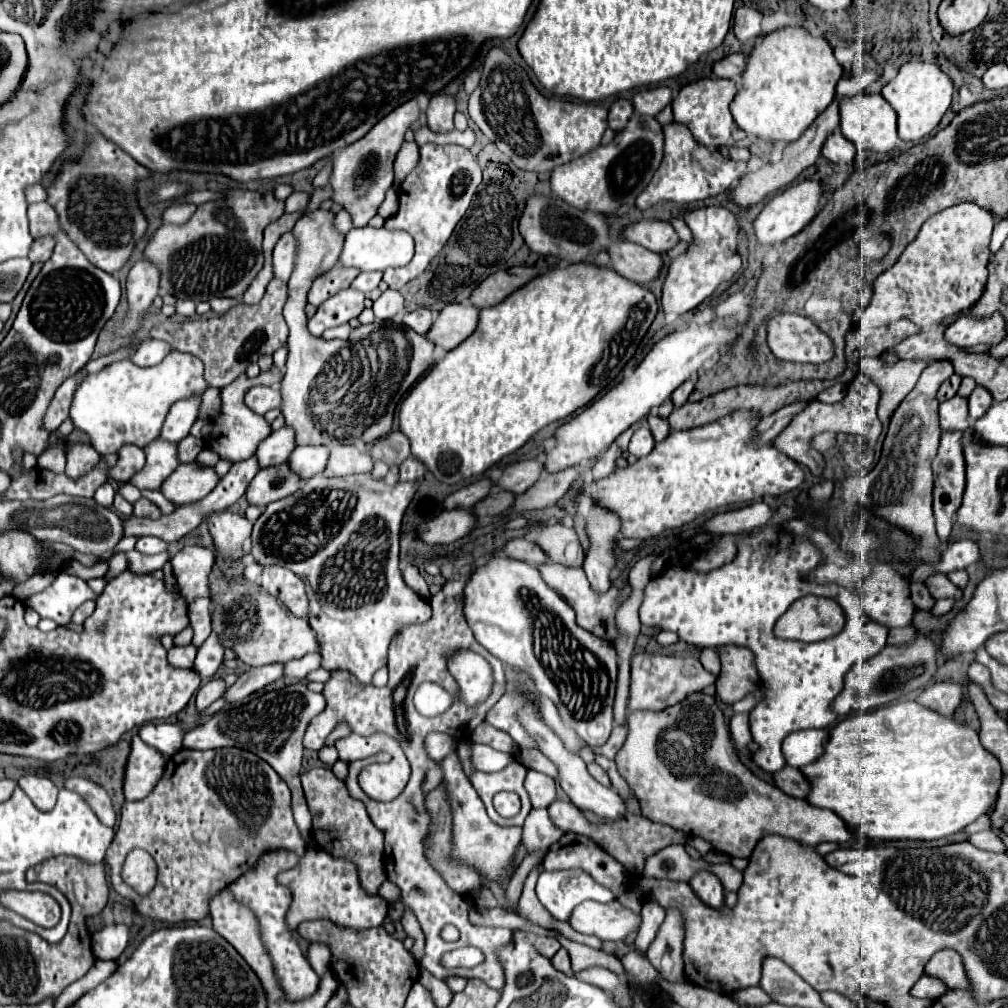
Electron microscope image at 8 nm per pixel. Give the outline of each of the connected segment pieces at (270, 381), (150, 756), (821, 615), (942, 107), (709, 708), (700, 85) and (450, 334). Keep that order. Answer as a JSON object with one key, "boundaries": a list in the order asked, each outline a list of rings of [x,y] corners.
{"boundaries":[[[[273,367],[269,373],[261,373],[255,379],[247,379],[245,375],[241,375],[231,385],[221,389],[223,409],[221,409],[219,419],[215,421],[213,433],[205,439],[205,445],[211,447],[213,451],[217,451],[221,459],[229,459],[231,463],[237,463],[237,461],[243,461],[243,459],[249,459],[251,455],[255,455],[255,449],[259,447],[259,443],[271,433],[271,425],[265,421],[263,415],[257,415],[249,407],[245,407],[243,395],[253,385],[275,385],[275,383],[279,383],[279,379],[281,379],[281,373]]],[[[137,735],[131,743],[131,755],[125,769],[125,797],[129,801],[143,799],[157,785],[159,777],[165,769],[165,757],[157,753],[157,749],[145,745]]],[[[807,595],[795,601],[777,621],[775,635],[779,639],[815,643],[837,635],[843,625],[845,613],[833,599]]],[[[905,63],[899,69],[897,77],[881,89],[881,95],[897,113],[899,137],[903,141],[919,141],[937,127],[937,123],[949,109],[953,97],[953,83],[933,63]]],[[[691,693],[681,703],[667,707],[663,711],[629,711],[627,713],[627,739],[615,757],[619,773],[631,785],[635,797],[639,799],[641,813],[673,829],[683,831],[685,835],[697,835],[715,845],[717,851],[723,851],[731,857],[749,857],[757,841],[771,833],[781,833],[793,837],[801,843],[819,845],[823,841],[849,843],[855,835],[833,811],[813,807],[805,799],[795,799],[785,795],[775,785],[755,777],[737,757],[725,717],[717,705],[715,697],[705,693]]],[[[701,79],[685,85],[679,95],[673,99],[673,115],[675,123],[683,123],[693,133],[695,141],[707,149],[717,149],[729,143],[731,129],[735,127],[733,115],[729,111],[731,101],[735,99],[737,85],[729,79]]],[[[451,303],[439,313],[427,337],[435,345],[441,345],[445,351],[451,351],[475,331],[477,323],[479,323],[479,309],[475,309],[475,305]]]]}

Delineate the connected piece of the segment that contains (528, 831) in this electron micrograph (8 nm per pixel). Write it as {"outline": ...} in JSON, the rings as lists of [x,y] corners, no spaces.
{"outline":[[[531,809],[531,813],[525,819],[521,839],[527,847],[527,853],[535,849],[547,849],[549,845],[559,841],[559,837],[563,837],[563,831],[559,831],[557,825],[549,821],[547,809]]]}

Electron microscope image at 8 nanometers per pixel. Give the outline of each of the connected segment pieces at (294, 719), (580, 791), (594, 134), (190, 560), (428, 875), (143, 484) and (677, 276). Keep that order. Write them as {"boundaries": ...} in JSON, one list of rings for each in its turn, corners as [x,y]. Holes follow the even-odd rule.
{"boundaries":[[[[295,683],[283,687],[279,691],[267,691],[259,699],[253,699],[245,705],[231,707],[229,711],[215,713],[203,725],[197,725],[193,731],[185,735],[185,749],[217,749],[217,747],[243,747],[253,751],[263,761],[267,761],[281,777],[287,781],[293,797],[293,817],[303,835],[309,839],[313,817],[305,801],[305,793],[301,787],[301,761],[303,761],[303,735],[313,717],[317,717],[325,709],[325,697],[307,689],[305,683]]],[[[527,705],[519,715],[521,715],[523,727],[537,739],[541,753],[547,755],[547,757],[551,757],[551,761],[557,763],[557,767],[559,767],[559,783],[561,783],[563,791],[569,795],[569,799],[571,799],[579,809],[589,811],[589,813],[593,813],[593,815],[597,815],[597,817],[601,817],[601,819],[607,819],[607,821],[619,821],[621,817],[625,817],[625,803],[623,803],[623,799],[621,799],[611,787],[599,785],[599,783],[587,773],[587,767],[585,767],[583,759],[581,759],[579,755],[575,755],[575,753],[569,753],[569,751],[563,747],[561,739],[559,739],[549,727],[545,727],[545,725],[537,719],[537,715],[535,715],[535,711],[533,711],[533,705]]],[[[491,49],[481,67],[481,83],[469,97],[469,117],[505,153],[515,167],[531,173],[547,173],[575,157],[583,157],[601,145],[607,129],[605,105],[583,105],[545,99],[529,81],[523,67],[515,65],[501,49]]],[[[199,545],[185,547],[171,559],[183,599],[209,597],[209,573],[213,571],[213,565],[215,555]]],[[[377,753],[373,757],[367,757],[367,759],[361,759],[361,761],[353,761],[349,765],[349,777],[347,777],[347,789],[349,793],[355,797],[355,799],[361,799],[367,807],[367,813],[371,817],[371,821],[375,823],[377,829],[383,831],[385,835],[385,861],[387,861],[387,875],[389,879],[401,889],[401,903],[389,903],[387,905],[387,917],[391,921],[399,921],[401,919],[401,909],[403,907],[411,907],[413,913],[417,915],[417,921],[425,933],[425,951],[423,951],[423,957],[421,957],[421,967],[431,971],[435,977],[439,979],[447,979],[449,975],[461,975],[461,977],[467,977],[467,979],[483,979],[489,987],[493,989],[501,989],[503,987],[503,969],[501,965],[497,963],[495,957],[487,957],[487,963],[483,965],[477,965],[477,967],[471,967],[471,969],[447,969],[441,965],[441,957],[443,953],[451,951],[451,949],[459,949],[459,947],[479,947],[483,949],[487,955],[491,955],[495,951],[495,947],[507,943],[511,937],[503,935],[503,929],[497,929],[497,927],[479,927],[479,925],[473,925],[469,921],[469,913],[471,909],[475,907],[473,899],[467,897],[467,895],[461,895],[461,893],[455,893],[447,881],[441,877],[441,873],[429,863],[427,859],[427,837],[429,837],[429,813],[425,809],[425,805],[417,805],[417,801],[413,803],[411,801],[411,795],[409,793],[401,793],[399,797],[395,797],[393,801],[375,801],[371,799],[369,795],[363,793],[363,789],[359,787],[359,773],[365,765],[371,765],[371,763],[387,763],[391,761],[391,755],[389,753]],[[445,925],[455,925],[461,933],[461,937],[453,943],[445,941],[441,937],[441,931]]],[[[157,437],[151,441],[151,445],[145,447],[147,463],[145,467],[131,477],[131,485],[135,485],[139,491],[143,489],[161,489],[163,481],[179,467],[179,443],[169,443]]],[[[703,207],[697,211],[691,211],[685,215],[685,223],[695,235],[695,243],[689,245],[689,251],[681,257],[677,257],[667,271],[667,277],[663,281],[663,295],[661,295],[661,305],[663,311],[683,315],[689,313],[691,309],[699,307],[719,283],[729,281],[735,271],[741,267],[741,257],[735,251],[737,243],[737,219],[731,211],[725,207]]]]}

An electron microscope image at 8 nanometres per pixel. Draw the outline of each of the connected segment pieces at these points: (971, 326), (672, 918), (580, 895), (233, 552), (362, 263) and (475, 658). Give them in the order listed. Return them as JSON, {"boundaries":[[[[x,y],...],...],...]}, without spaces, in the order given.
{"boundaries":[[[[997,311],[985,321],[963,317],[955,321],[951,327],[947,327],[943,335],[945,341],[955,347],[967,347],[967,345],[979,345],[979,343],[997,345],[1006,336],[1005,320]]],[[[667,909],[667,917],[659,927],[657,937],[649,945],[647,957],[655,969],[671,983],[683,977],[683,937],[685,921],[679,909]]],[[[567,869],[567,871],[541,871],[537,881],[537,897],[543,907],[559,921],[569,921],[575,905],[583,901],[599,901],[609,903],[615,899],[611,889],[599,885],[589,873],[583,869]]],[[[215,511],[205,521],[217,545],[217,555],[229,553],[233,559],[239,559],[245,553],[245,543],[251,535],[251,525],[245,517],[231,511]]],[[[361,227],[351,229],[345,235],[345,245],[339,255],[341,267],[355,267],[359,271],[385,271],[389,267],[403,267],[413,257],[413,239],[405,231],[389,231],[385,227],[373,229],[373,227]]],[[[459,651],[457,657],[451,657],[449,671],[459,685],[457,701],[465,703],[467,707],[487,701],[493,691],[493,673],[491,665],[481,655],[473,651]]]]}

